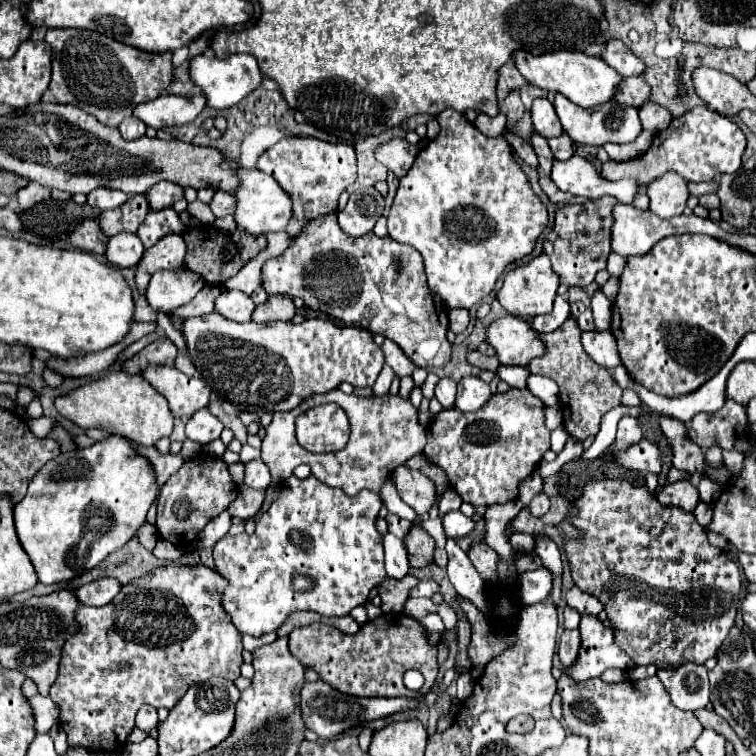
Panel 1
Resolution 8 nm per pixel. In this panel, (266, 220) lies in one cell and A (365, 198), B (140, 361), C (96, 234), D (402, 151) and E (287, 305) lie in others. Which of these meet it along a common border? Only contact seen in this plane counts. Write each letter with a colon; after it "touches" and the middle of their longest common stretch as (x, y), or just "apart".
A: apart
B: apart
C: apart
D: apart
E: apart

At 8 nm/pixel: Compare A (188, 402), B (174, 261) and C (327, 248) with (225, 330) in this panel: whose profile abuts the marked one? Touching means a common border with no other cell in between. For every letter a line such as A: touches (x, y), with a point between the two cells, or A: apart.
A: touches (206, 383)
B: apart
C: touches (352, 325)

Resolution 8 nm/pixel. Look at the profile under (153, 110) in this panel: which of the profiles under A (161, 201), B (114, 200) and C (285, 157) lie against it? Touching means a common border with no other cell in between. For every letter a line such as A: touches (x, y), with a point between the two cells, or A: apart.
A: apart
B: apart
C: apart

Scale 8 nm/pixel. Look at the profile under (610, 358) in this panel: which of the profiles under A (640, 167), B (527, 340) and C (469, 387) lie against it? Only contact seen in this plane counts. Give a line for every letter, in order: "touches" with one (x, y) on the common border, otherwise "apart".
A: apart
B: apart
C: apart

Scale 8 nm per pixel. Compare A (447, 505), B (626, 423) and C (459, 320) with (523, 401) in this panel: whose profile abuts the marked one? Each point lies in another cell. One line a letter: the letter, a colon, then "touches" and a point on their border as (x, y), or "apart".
A: touches (457, 493)
B: apart
C: apart

